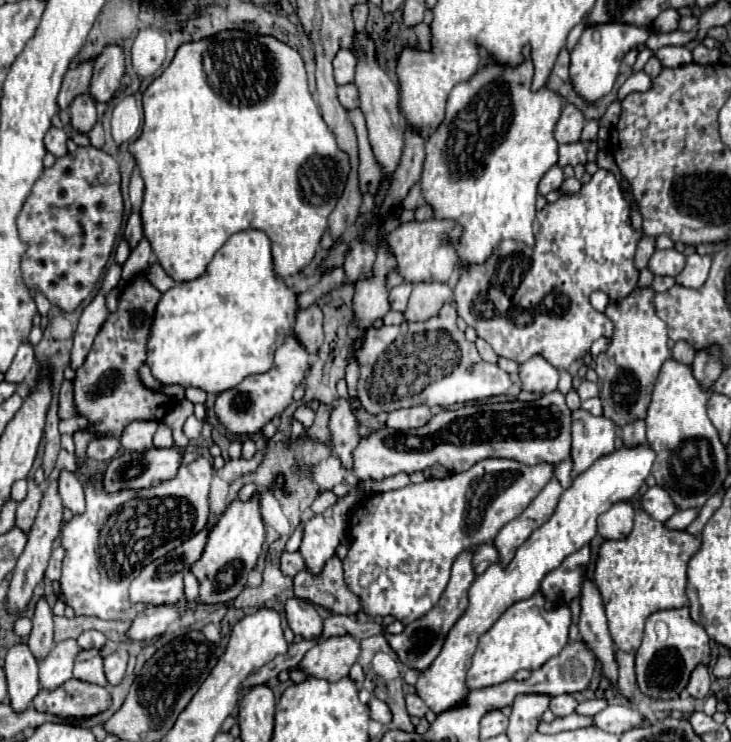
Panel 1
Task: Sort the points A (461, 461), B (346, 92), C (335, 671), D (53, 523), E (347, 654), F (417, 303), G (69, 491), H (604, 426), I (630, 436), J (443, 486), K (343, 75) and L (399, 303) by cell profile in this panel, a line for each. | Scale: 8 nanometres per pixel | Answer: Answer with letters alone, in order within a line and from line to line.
A
B
C E
D
F
G
H
I
J
K
L

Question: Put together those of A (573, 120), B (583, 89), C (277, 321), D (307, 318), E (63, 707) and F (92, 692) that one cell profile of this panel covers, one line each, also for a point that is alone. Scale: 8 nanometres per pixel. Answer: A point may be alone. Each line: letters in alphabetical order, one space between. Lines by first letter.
A
B
C
D
E F

